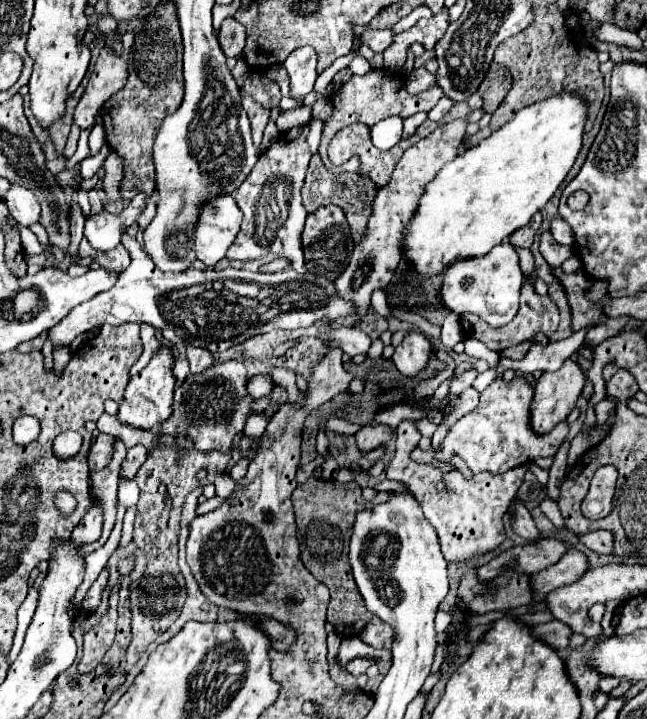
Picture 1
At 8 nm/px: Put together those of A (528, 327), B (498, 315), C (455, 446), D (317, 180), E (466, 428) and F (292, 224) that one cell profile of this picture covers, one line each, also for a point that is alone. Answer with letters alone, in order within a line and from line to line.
A
B
C E
D
F

